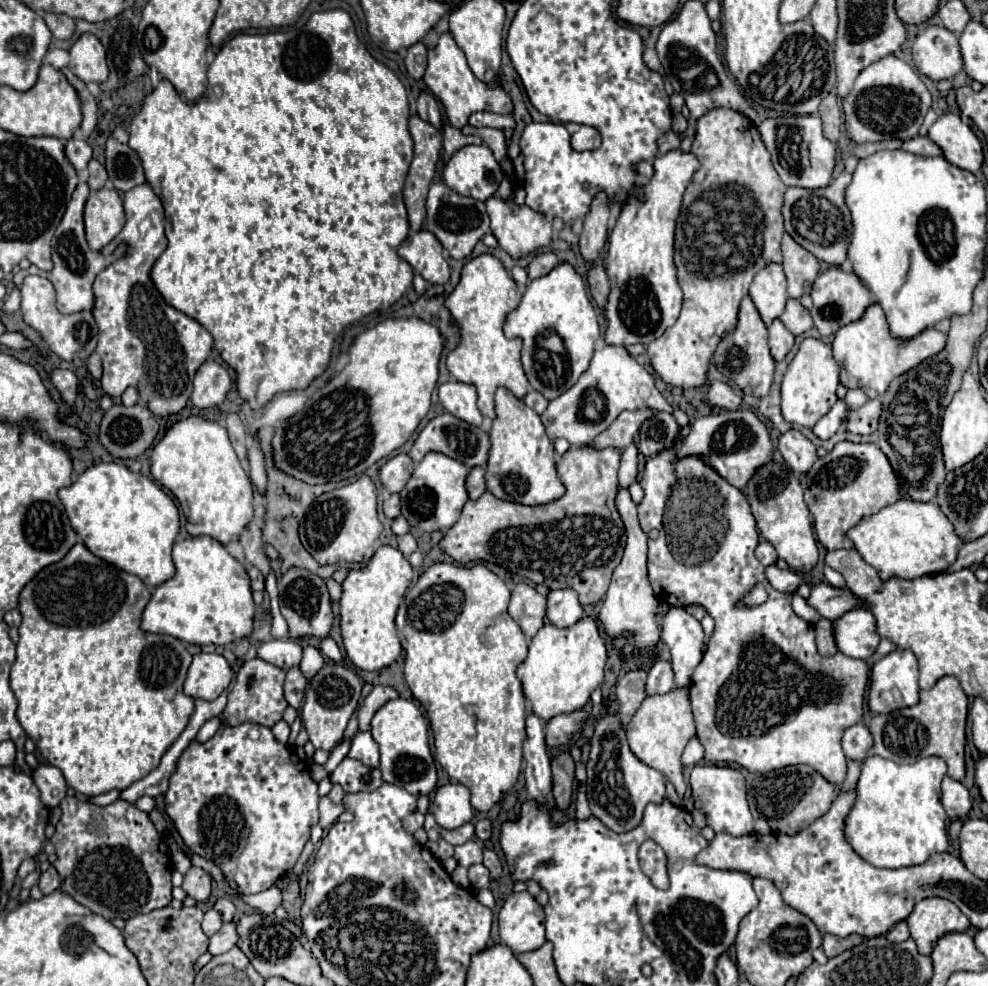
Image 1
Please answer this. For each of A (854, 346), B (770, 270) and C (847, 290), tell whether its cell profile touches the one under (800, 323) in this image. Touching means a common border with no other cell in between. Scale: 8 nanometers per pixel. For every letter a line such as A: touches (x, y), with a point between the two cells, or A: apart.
A: apart
B: touches (784, 308)
C: touches (812, 318)

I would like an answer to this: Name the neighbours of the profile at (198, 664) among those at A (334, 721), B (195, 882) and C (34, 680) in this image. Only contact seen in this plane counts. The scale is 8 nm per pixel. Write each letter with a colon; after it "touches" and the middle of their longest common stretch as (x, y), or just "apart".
A: apart
B: apart
C: touches (185, 679)

